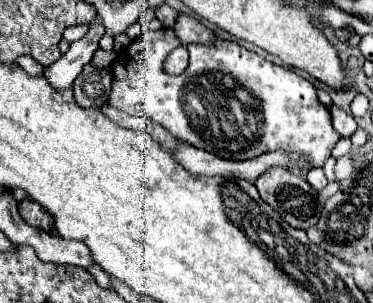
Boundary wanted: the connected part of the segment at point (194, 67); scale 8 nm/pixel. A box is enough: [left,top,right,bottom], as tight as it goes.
[108,27,340,167]

